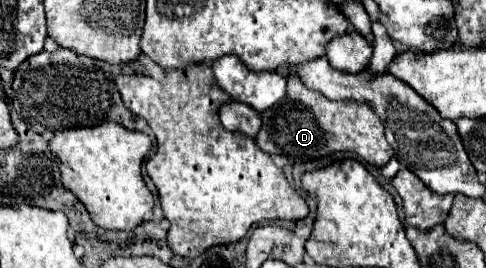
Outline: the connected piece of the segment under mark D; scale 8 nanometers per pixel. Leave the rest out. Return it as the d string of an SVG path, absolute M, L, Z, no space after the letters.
M288 75L288 95L280 103L276 103L276 107L270 107L268 111L260 113L260 119L262 119L262 129L256 135L256 143L260 145L260 149L270 155L282 155L290 163L306 163L332 153L350 151L374 167L384 167L394 157L392 147L388 147L388 141L384 137L384 125L372 107L368 107L366 103L330 101L324 95L304 87L298 75Z

